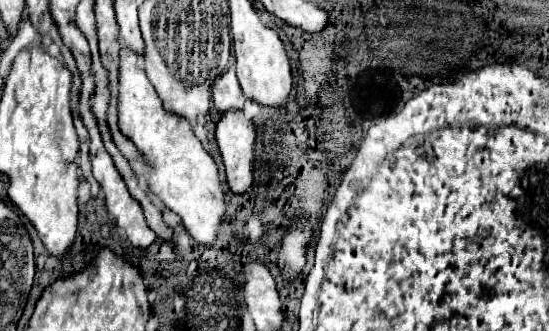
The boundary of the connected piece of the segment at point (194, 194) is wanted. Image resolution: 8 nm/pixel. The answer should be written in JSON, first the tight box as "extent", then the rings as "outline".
{"extent":[117,45,225,243],"outline":[[[121,45],[119,49],[119,95],[117,95],[119,131],[135,143],[145,165],[153,171],[147,177],[149,191],[173,213],[177,213],[187,231],[199,243],[213,243],[217,227],[225,219],[223,189],[213,157],[203,149],[187,119],[171,115],[149,83],[143,63],[135,51]]]}

